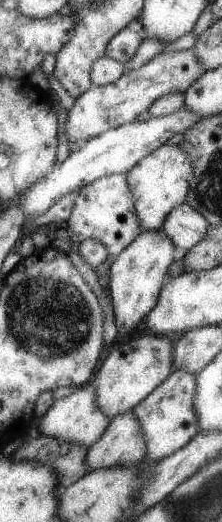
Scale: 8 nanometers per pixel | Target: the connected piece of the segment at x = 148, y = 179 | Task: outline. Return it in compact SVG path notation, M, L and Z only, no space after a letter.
M161 145L144 159L140 159L128 173L126 181L134 197L134 207L137 207L136 215L140 221L142 231L162 230L166 217L172 209L182 205L186 201L190 184L194 177L194 165L184 149L176 145Z

